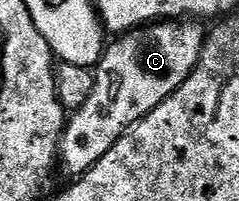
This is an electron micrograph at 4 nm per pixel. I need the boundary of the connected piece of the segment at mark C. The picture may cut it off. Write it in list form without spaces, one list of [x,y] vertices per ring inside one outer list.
[[[193,18],[154,22],[124,33],[120,38],[114,39],[117,40],[114,44],[112,41],[106,47],[100,64],[95,68],[95,86],[91,90],[91,98],[87,98],[85,105],[68,117],[65,131],[61,133],[59,164],[70,172],[70,177],[80,178],[84,172],[88,172],[130,128],[140,124],[148,112],[155,110],[171,93],[179,90],[179,86],[183,86],[183,82],[195,70],[201,51],[205,48],[207,32],[197,24],[200,23]]]

